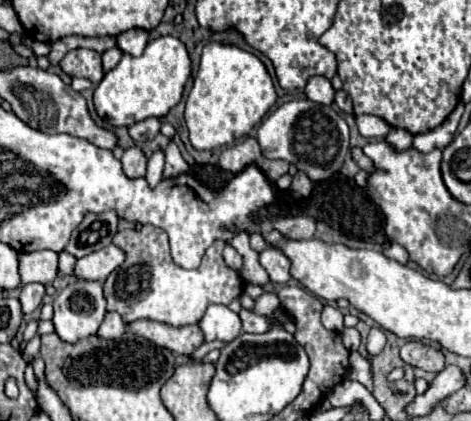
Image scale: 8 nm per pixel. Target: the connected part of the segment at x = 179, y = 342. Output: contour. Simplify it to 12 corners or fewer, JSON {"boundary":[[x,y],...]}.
{"boundary":[[139,319],[129,325],[173,353],[187,355],[203,343],[199,325]]}

